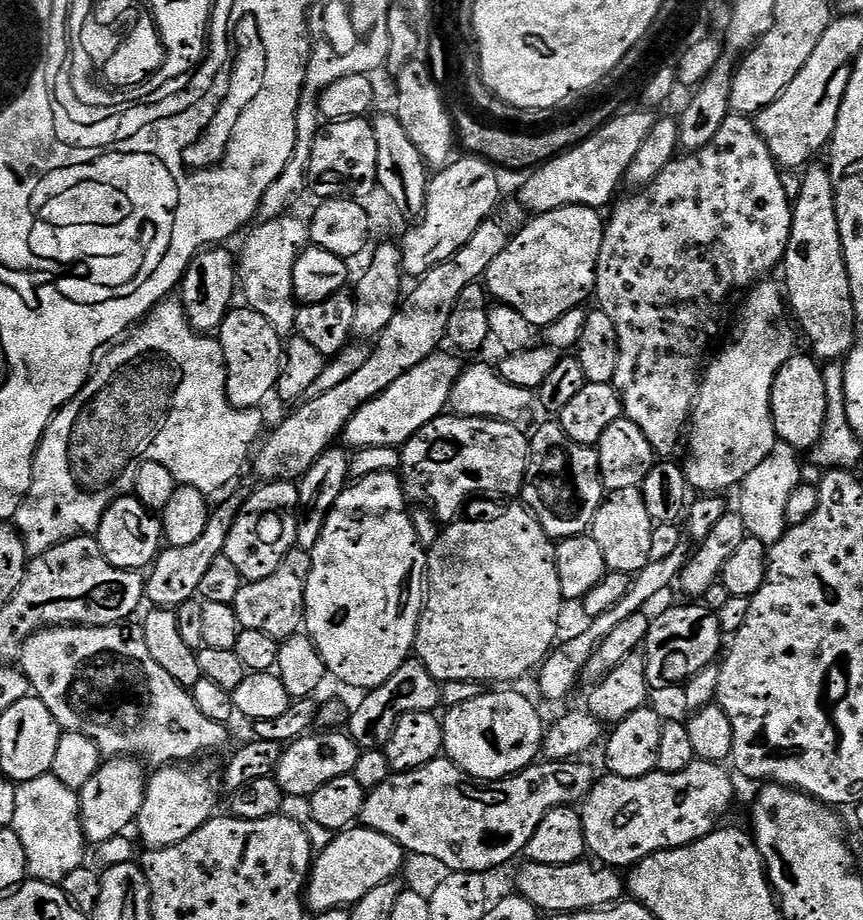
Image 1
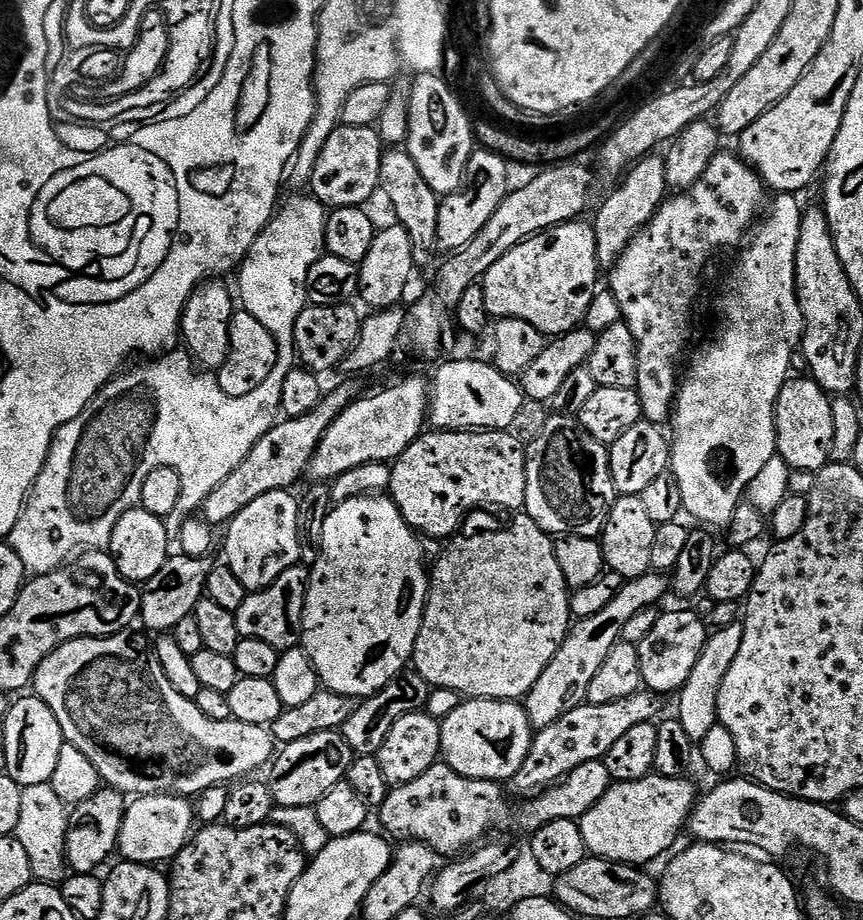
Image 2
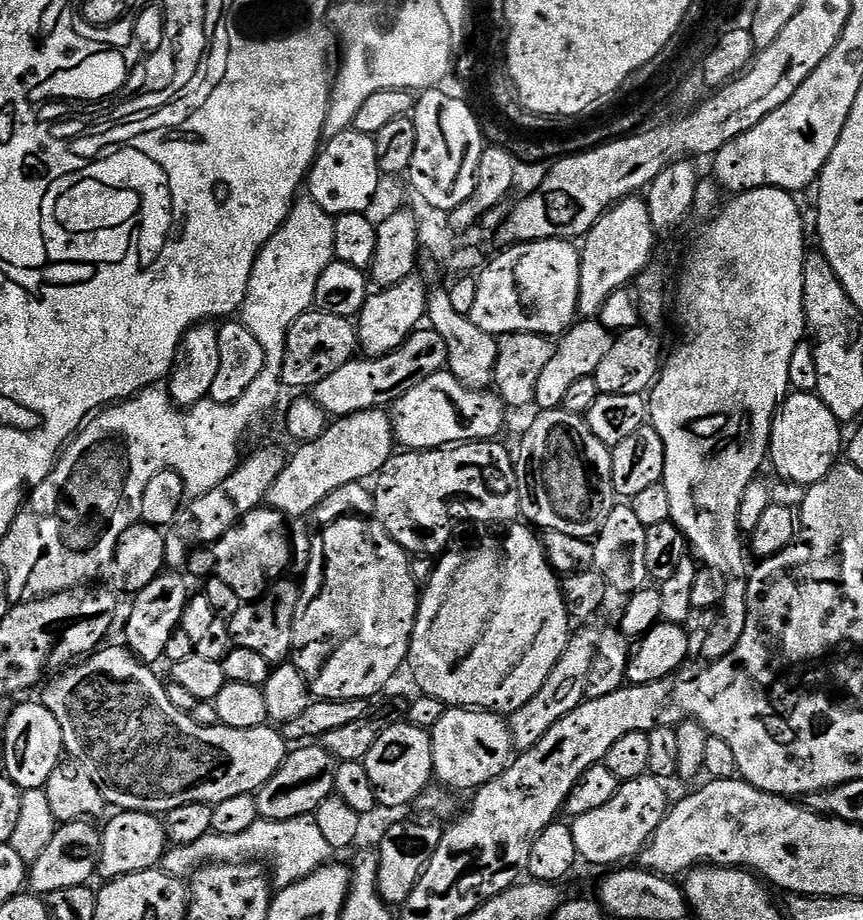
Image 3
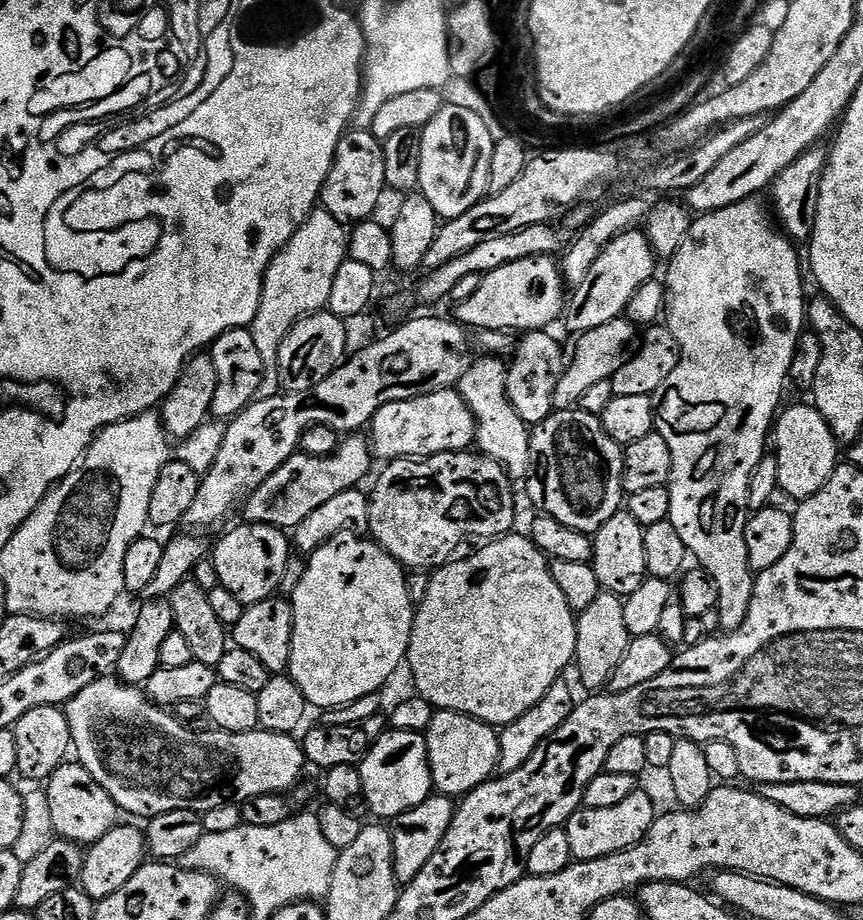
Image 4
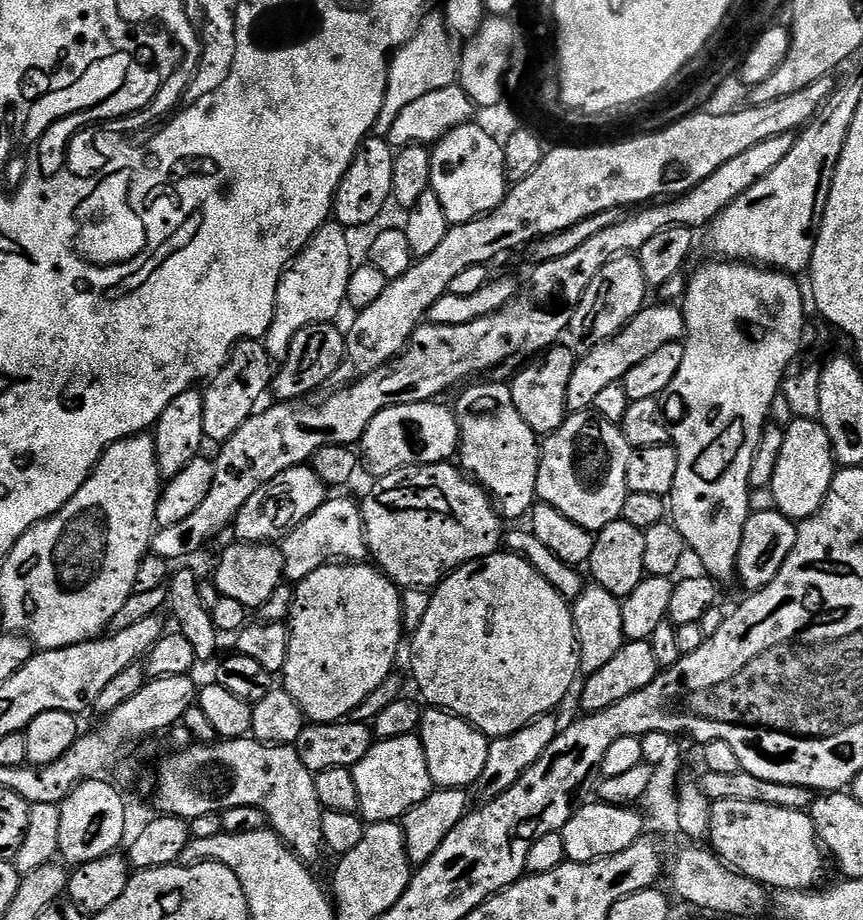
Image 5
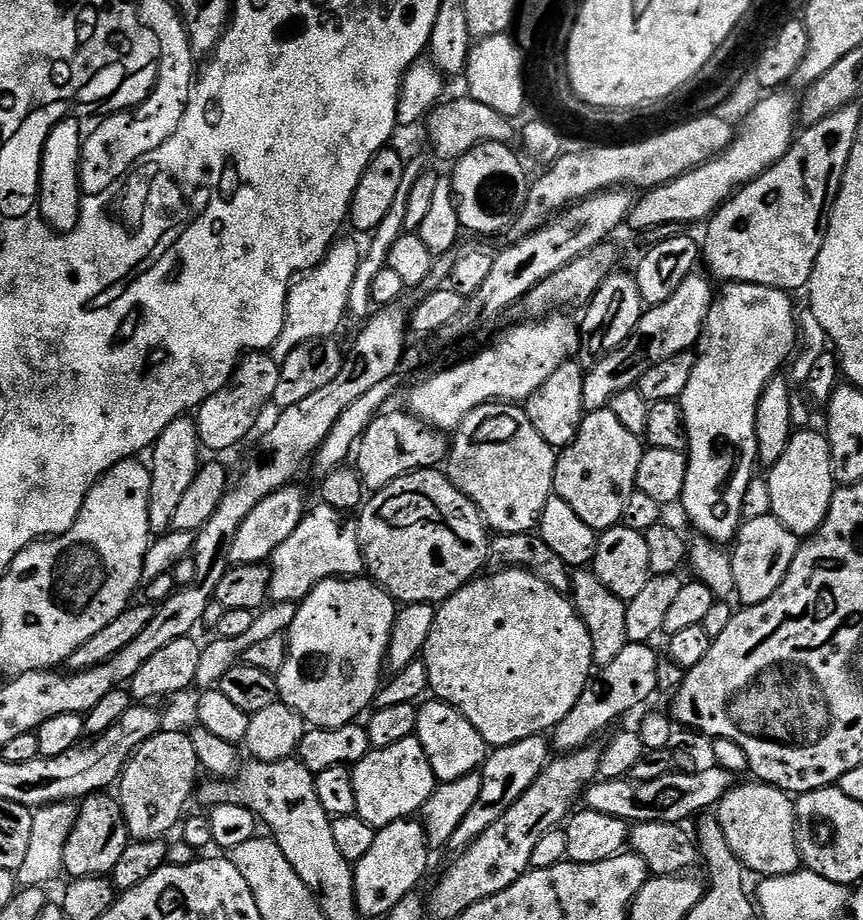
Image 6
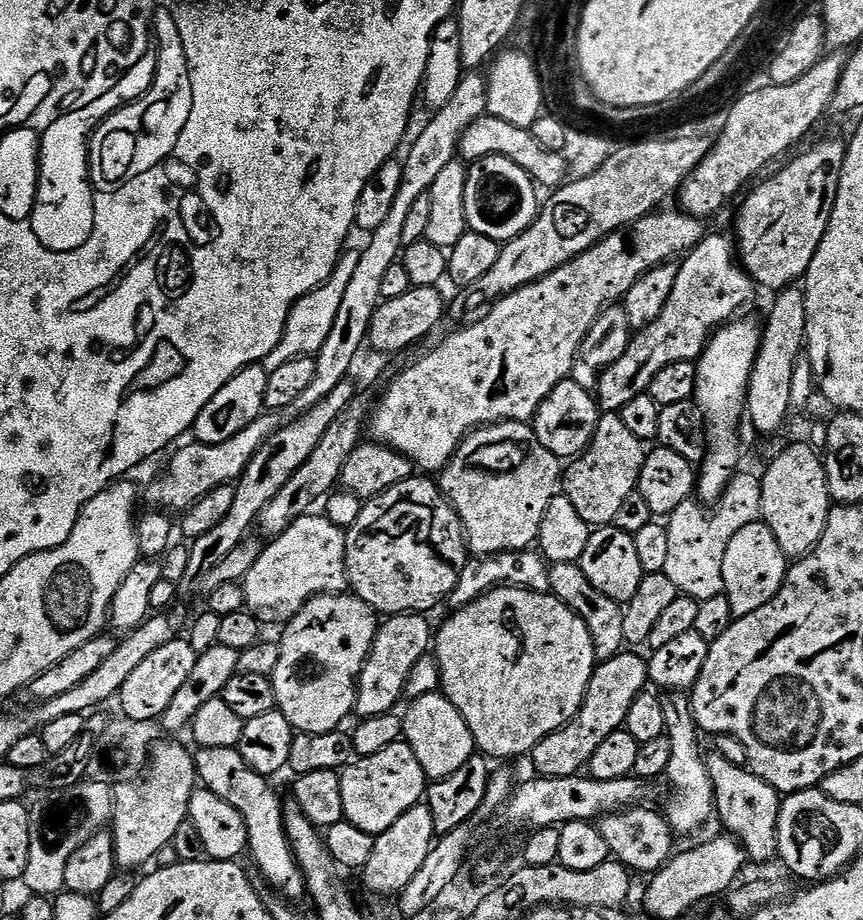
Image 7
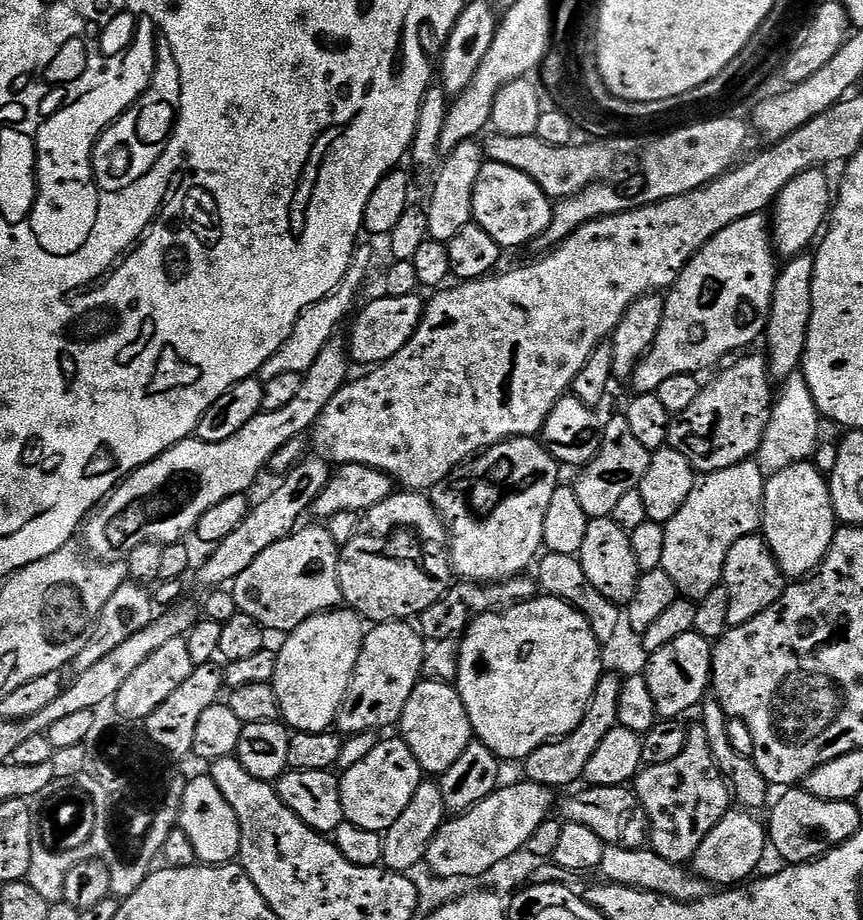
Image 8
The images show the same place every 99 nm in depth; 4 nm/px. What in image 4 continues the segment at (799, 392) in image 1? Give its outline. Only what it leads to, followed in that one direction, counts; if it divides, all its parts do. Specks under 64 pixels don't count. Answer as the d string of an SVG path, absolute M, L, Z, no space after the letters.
M811 403L792 404L786 408L774 421L774 444L776 440L774 455L778 462L779 488L786 490L793 501L799 502L822 490L822 486L830 478L830 474L834 474L836 465L841 459L839 452L841 449L826 418L822 418L820 411Z

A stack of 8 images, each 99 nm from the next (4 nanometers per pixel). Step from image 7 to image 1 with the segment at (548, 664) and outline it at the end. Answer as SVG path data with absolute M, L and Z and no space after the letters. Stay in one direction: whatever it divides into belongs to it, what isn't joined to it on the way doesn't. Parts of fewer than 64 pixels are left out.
M517 502L513 508L505 510L501 516L493 520L464 520L457 519L449 523L441 531L438 542L427 549L428 570L426 573L426 607L420 618L420 625L416 631L415 655L430 670L435 680L447 682L449 680L475 680L481 686L504 686L507 680L520 680L528 671L539 669L544 663L544 657L552 651L557 643L556 631L559 630L560 616L565 599L562 594L562 586L558 582L558 566L556 565L556 549L553 537L544 532L544 527L538 523L535 516L528 511L523 503Z

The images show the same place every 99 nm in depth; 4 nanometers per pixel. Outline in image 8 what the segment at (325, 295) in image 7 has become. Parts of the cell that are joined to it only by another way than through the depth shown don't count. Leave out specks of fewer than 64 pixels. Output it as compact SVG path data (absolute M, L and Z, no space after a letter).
M361 243L352 255L352 261L346 270L346 278L342 278L342 282L338 282L336 289L326 298L322 298L322 302L311 304L301 314L290 338L286 338L284 345L260 367L258 376L261 381L279 378L281 374L303 374L310 370L310 366L314 366L318 354L322 354L322 346L326 346L326 342L330 342L332 337L341 331L340 323L344 319L347 321L353 315L357 307L356 299L360 296L360 287L368 276L368 267L371 264L372 248L368 244Z

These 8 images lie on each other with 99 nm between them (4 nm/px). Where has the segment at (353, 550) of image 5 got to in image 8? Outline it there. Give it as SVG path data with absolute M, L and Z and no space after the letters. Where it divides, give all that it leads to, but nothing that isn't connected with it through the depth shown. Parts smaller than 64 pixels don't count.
M297 527L292 535L274 542L270 550L262 550L230 584L237 612L254 618L269 633L290 633L306 618L341 607L344 599L338 582L340 548L330 538L327 527L304 527Z

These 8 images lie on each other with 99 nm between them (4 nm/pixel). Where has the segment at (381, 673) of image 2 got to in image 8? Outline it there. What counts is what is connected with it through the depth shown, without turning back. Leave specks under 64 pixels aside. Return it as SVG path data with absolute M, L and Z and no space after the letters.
M341 606L331 612L320 612L306 618L295 630L283 637L284 645L276 652L276 669L271 686L276 692L283 723L297 732L327 732L336 723L336 715L346 698L358 654L362 650L365 621L357 612Z

